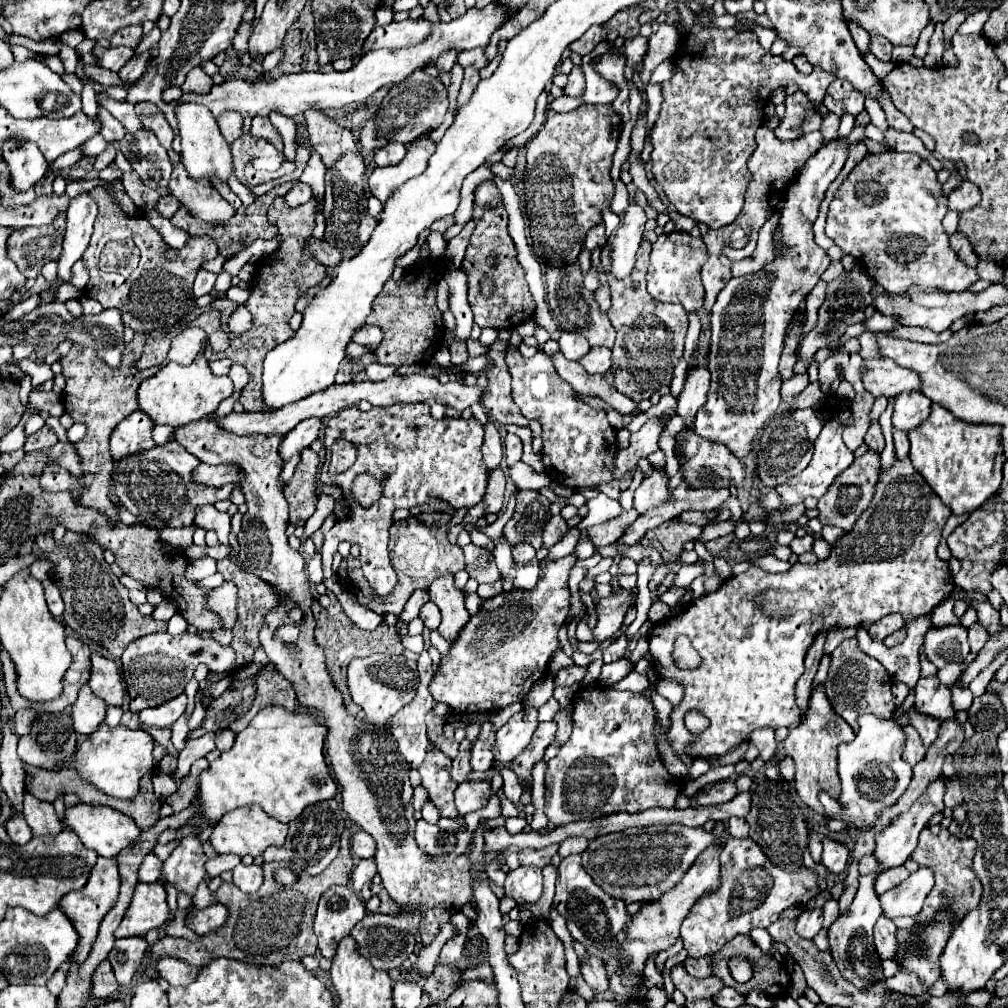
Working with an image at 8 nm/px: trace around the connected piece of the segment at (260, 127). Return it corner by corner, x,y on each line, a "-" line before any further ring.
254,116
252,118
252,128
250,128
252,136
260,136
264,140
274,140
274,146
278,150
282,150
282,138
278,134
278,130
270,124
270,120
266,116

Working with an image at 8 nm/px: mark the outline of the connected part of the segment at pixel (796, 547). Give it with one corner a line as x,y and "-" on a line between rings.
806,534
806,536
802,536
802,538
796,536
796,538
790,542
790,550
800,556
800,554
812,550
812,542
814,542
814,536
810,536
810,534

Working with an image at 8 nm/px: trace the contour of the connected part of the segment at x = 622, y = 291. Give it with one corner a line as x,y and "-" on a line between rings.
644,238
644,244
640,244
640,250
636,254
636,268
632,270
632,276
628,276
628,280
616,280
608,272
608,264
612,264
612,260
608,260
608,252
612,252
612,242
606,242
600,254
602,268
608,276
612,300
612,306
606,312
606,316
610,318
612,326
618,332
616,344
612,348
614,386
620,394
628,396
634,402
648,400
662,386
670,384
672,370
684,352
684,338
688,330
688,316
682,304
664,304
652,300
652,296
646,290
646,270
650,250
652,244

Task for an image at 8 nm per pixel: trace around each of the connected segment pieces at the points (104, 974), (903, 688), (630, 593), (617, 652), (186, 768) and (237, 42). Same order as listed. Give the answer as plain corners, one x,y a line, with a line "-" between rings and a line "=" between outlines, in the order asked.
104,960
98,970
94,972
94,986
92,986
92,994
96,998
108,998
112,996
114,992
118,990
118,984
116,984
116,978
114,978
114,972
110,968
110,962
=
895,682
892,684
891,690
894,696
893,700
896,707
900,706
909,694
908,686
902,682
=
638,588
620,590
620,592
614,592
612,596
600,600
600,604
598,604
598,624
592,630
594,638
598,642
606,640
608,636
612,636
614,632
620,630
626,612
636,604
636,596
638,596
=
622,634
618,636
616,642
612,642
606,650
604,650
604,662
616,662
616,660
622,660
626,656
626,648
628,648
628,638
=
204,734
200,738
190,738
186,748
180,752
180,758
178,758
178,768
174,772
174,776
178,778
184,778
188,776
190,772
190,766
194,760
198,758
204,758
208,752
212,752
216,746
214,746
214,734
=
242,24
242,26
238,28
236,36
234,36
234,48
236,48
240,54
246,54
246,50
248,50
248,36
250,36
250,30
248,30
248,28
252,28
252,24

